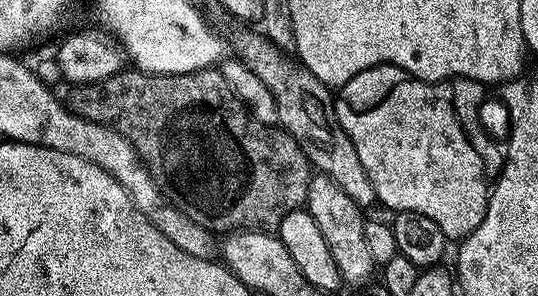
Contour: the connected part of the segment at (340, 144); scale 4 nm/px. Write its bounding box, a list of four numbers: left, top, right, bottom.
[233,29,377,209]

